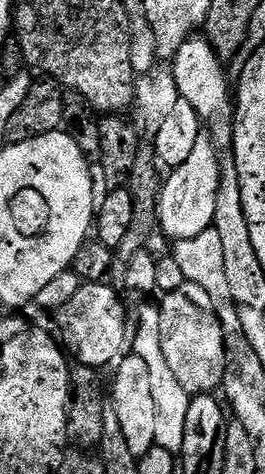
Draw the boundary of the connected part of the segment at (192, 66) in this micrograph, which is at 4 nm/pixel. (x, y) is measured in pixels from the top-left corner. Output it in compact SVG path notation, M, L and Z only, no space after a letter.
M192 37L187 40L173 60L173 74L176 79L179 98L184 103L193 105L193 109L199 114L204 124L212 123L214 131L211 131L215 147L230 148L233 143L233 127L230 122L222 123L226 113L228 116L233 91L227 88L227 75L223 72L224 60L212 49L211 44L203 37Z

